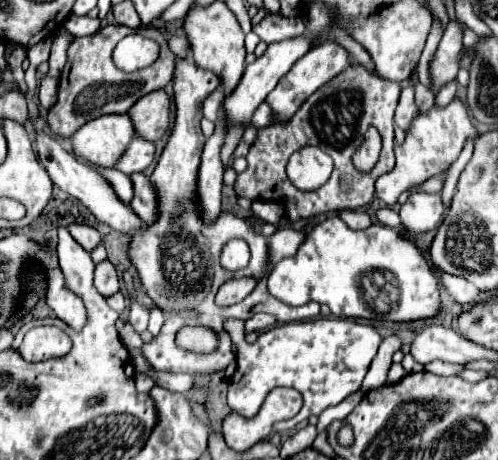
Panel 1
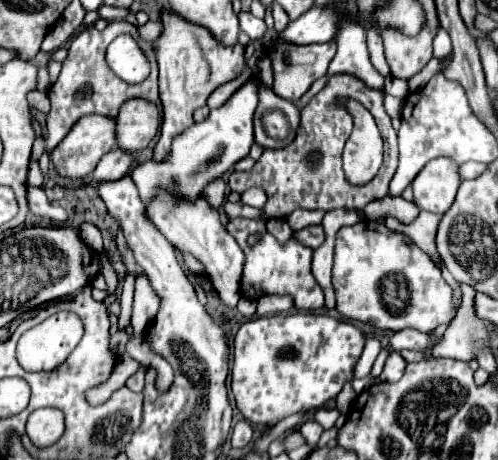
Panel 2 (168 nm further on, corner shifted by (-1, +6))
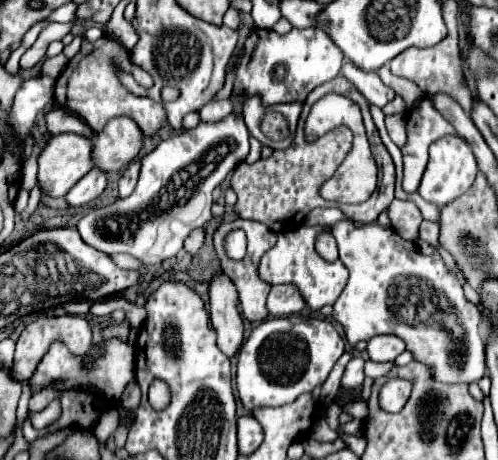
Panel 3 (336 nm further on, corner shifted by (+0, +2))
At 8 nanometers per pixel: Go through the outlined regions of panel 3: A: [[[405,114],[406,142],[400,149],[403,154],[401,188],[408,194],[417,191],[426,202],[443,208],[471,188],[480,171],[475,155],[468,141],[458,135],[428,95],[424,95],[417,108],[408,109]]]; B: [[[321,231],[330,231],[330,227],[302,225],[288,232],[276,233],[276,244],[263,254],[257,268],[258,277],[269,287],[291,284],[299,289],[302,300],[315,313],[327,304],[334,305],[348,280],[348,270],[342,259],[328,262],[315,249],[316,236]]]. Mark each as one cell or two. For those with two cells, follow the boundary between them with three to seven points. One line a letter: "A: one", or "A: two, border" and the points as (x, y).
A: two, border (458, 136), (446, 135), (437, 139), (428, 148), (428, 160), (417, 190)
B: one

